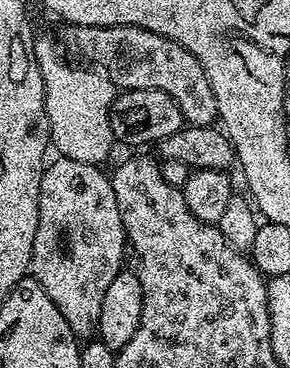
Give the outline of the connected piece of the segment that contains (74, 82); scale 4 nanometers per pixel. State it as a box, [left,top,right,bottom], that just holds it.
[35,37,117,164]

